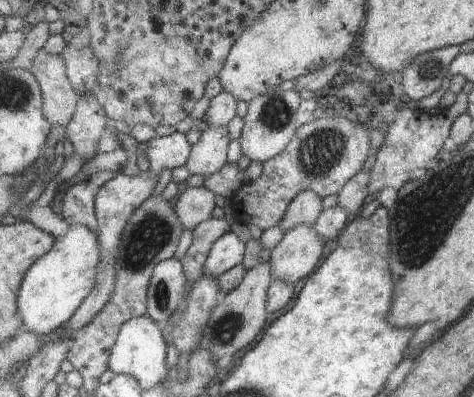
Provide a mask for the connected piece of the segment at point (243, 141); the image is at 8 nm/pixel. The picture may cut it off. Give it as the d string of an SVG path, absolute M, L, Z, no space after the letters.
M281 82L276 86L271 86L258 97L254 97L247 104L247 114L243 117L243 129L238 137L240 141L240 153L247 155L250 160L264 162L274 158L293 138L295 130L300 125L296 122L296 111L300 104L299 94L294 90L293 82Z

